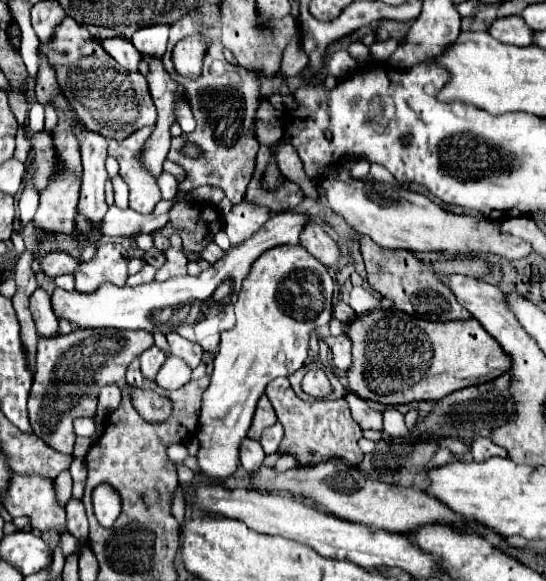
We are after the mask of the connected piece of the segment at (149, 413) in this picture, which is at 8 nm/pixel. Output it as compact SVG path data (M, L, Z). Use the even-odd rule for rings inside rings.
M132 390L134 394L134 408L142 414L142 418L146 418L148 422L162 422L166 420L166 416L170 416L170 400L154 394L152 390Z

